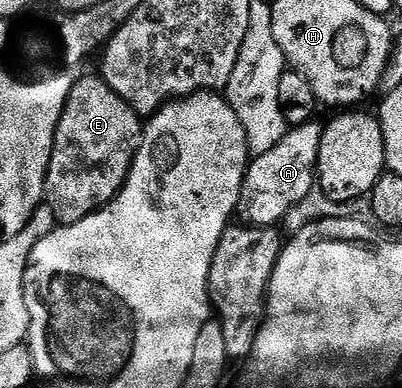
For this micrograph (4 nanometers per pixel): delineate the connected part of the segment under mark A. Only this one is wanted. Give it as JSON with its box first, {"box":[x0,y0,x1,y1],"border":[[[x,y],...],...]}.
{"box":[238,120,323,226],"border":[[[312,120],[292,126],[286,136],[269,152],[256,154],[250,159],[243,191],[239,197],[238,213],[242,221],[253,226],[275,226],[291,209],[302,207],[312,197],[317,186],[319,145],[323,126]]]}

